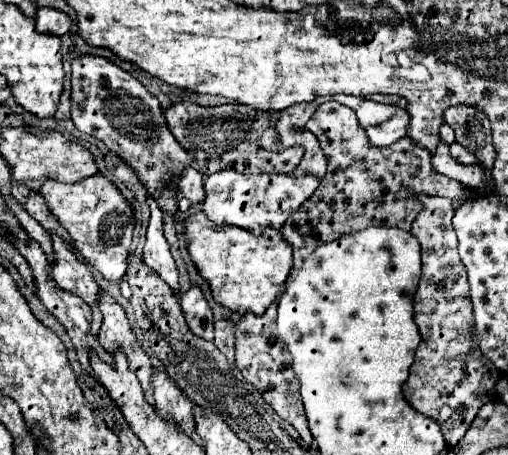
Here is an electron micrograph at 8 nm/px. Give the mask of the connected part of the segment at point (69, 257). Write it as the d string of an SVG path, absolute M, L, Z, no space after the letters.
M48 230L52 236L52 246L54 246L54 266L52 266L52 278L58 282L60 288L78 294L90 308L94 310L92 314L92 324L90 330L94 336L98 336L100 324L102 324L102 314L98 310L98 290L100 286L92 278L90 266L78 258L78 254L52 230Z

